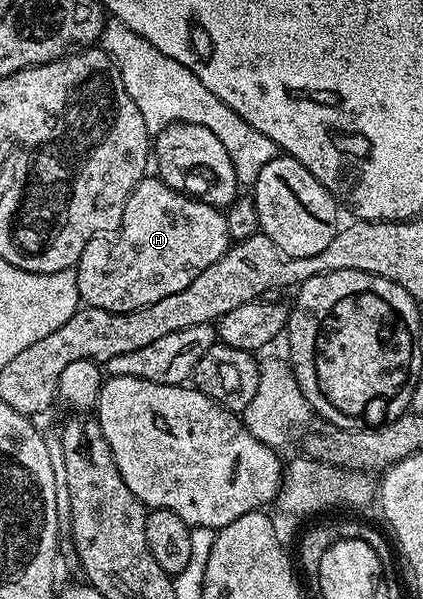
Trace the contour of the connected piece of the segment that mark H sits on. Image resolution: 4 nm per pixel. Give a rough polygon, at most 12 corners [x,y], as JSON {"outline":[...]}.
{"outline":[[143,177],[88,240],[78,297],[115,312],[188,288],[232,239],[219,207]]}

